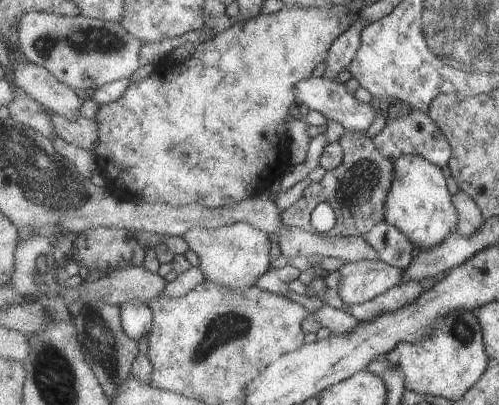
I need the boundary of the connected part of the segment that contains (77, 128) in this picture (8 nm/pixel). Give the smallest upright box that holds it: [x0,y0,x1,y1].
[53,114,101,152]

